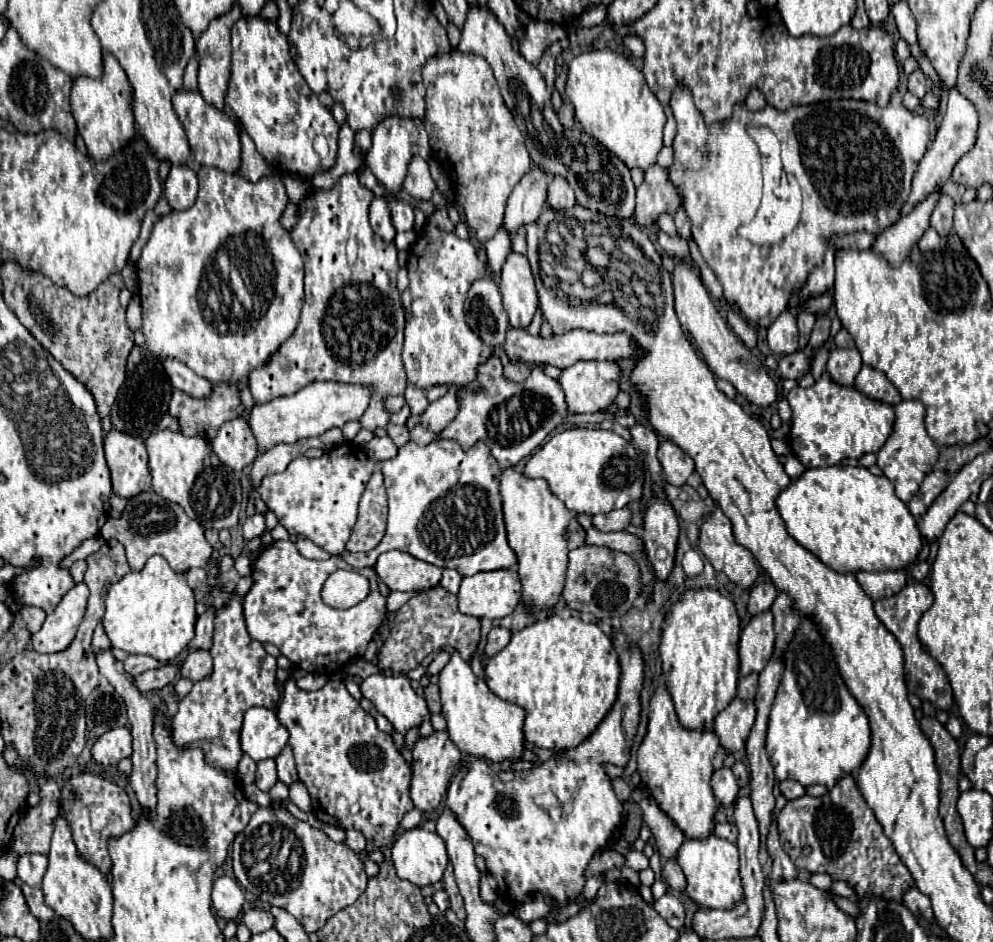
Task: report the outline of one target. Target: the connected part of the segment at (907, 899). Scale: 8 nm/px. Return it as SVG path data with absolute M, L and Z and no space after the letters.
M908 888L902 896L904 904L918 916L918 918L926 918L926 920L934 920L932 914L932 906L930 906L930 898L926 894L922 894L918 888Z

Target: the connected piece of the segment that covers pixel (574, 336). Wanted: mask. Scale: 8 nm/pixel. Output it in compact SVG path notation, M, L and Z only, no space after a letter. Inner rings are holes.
M510 328L506 334L506 340L502 344L502 352L508 360L516 358L526 364L552 364L558 366L560 370L580 362L580 360L618 360L618 358L634 358L636 348L634 342L624 334L596 334L596 332L586 332L586 330L570 330L562 336L530 336L526 330L516 330Z

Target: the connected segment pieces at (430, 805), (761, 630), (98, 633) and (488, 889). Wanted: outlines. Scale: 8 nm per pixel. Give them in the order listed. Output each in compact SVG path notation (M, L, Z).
M434 732L428 738L418 738L418 742L412 748L412 768L414 768L414 778L412 778L412 786L410 786L410 798L414 802L414 808L418 808L422 814L432 814L440 802L442 796L448 790L448 784L462 760L462 754L458 750L458 746L450 740L448 732Z
M770 612L754 616L740 634L740 676L758 674L774 652L774 618Z
M98 624L98 626L96 626L96 630L94 630L94 638L92 638L92 648L94 648L94 652L112 648L112 644L110 644L110 640L108 640L108 636L106 636L106 632L104 632L104 628L102 628L102 624Z
M486 868L480 870L480 896L486 902L496 902L496 880L490 876Z

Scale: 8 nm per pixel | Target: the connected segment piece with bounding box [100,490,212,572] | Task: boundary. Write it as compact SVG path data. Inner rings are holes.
M152 490L140 492L138 496L130 498L122 516L108 518L100 534L104 538L116 538L118 542L122 542L132 570L142 570L152 554L160 554L168 560L172 570L186 572L190 568L204 568L212 554L212 546L204 538L204 528L196 520L190 520L182 506L164 500Z

